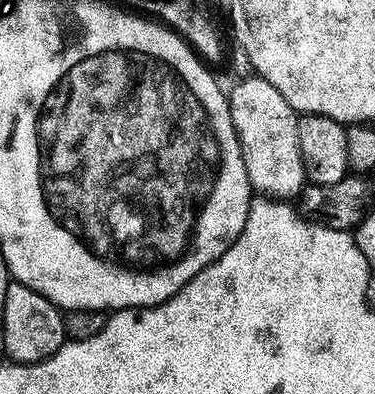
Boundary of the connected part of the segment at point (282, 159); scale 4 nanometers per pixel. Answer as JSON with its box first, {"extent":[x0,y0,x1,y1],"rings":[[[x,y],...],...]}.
{"extent":[227,77,307,201],"rings":[[[260,77],[252,78],[235,84],[233,92],[230,90],[227,95],[249,183],[258,196],[276,201],[296,200],[307,183],[299,153],[298,112],[275,85]]]}

